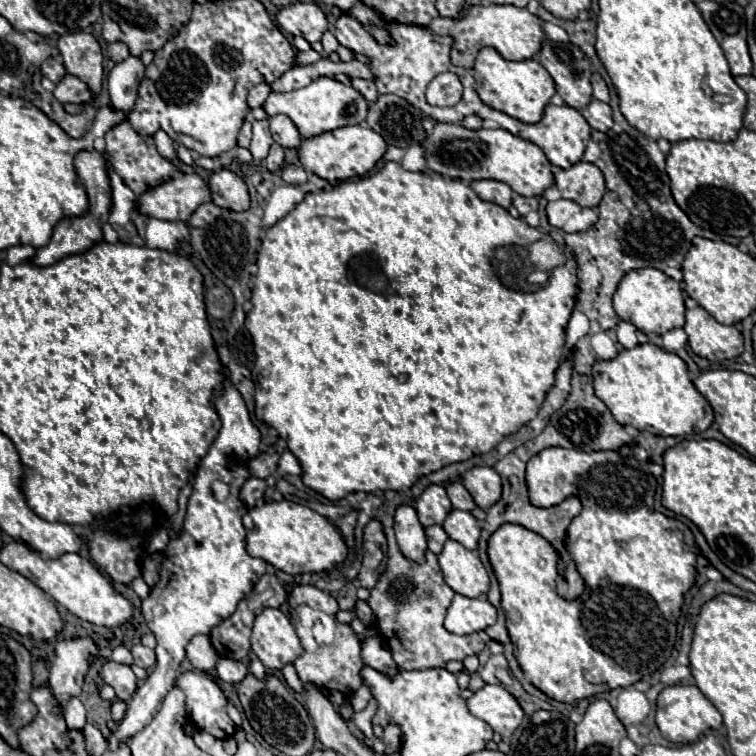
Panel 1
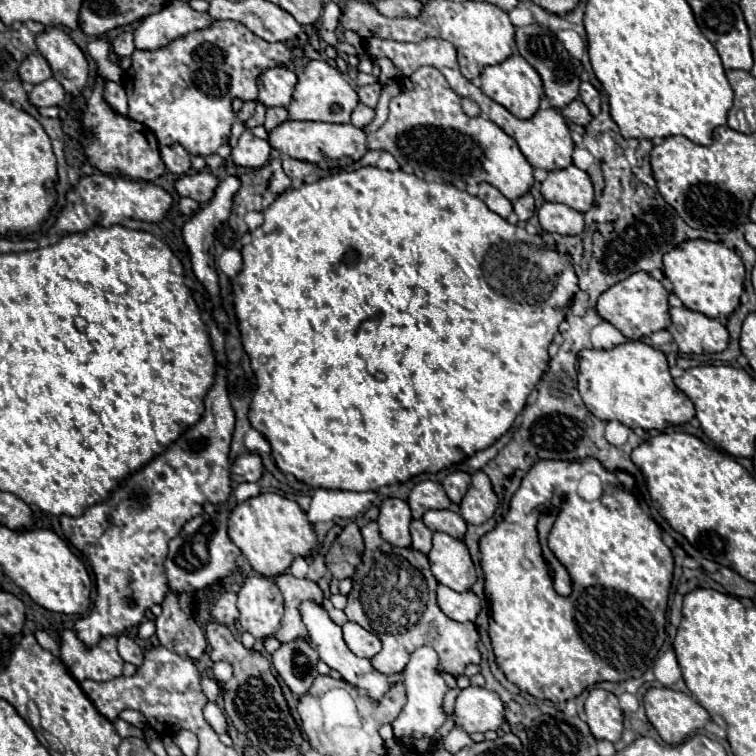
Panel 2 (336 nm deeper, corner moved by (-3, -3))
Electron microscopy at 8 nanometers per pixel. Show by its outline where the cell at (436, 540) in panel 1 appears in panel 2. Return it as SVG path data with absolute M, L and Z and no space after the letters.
M414 519L410 523L410 535L412 535L412 547L416 551L426 555L432 549L432 531L420 519Z

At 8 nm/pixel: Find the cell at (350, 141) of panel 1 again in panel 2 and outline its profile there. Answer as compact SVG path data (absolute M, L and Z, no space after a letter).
M288 119L268 133L268 143L288 157L294 157L300 161L310 161L310 163L316 163L324 169L350 165L350 163L340 163L340 161L358 161L368 151L366 133L358 127L352 127L350 123L336 125L336 123L290 121Z

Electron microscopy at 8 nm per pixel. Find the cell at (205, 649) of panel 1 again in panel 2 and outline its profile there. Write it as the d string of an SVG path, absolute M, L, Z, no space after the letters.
M172 593L162 603L162 615L156 619L156 635L160 645L188 659L200 659L208 647L204 631L192 615L180 609L178 597Z

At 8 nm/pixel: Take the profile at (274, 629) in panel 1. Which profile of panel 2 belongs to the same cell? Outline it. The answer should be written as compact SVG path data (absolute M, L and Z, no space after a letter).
M260 575L246 577L238 591L238 611L242 629L256 639L264 639L278 631L284 599L274 581Z

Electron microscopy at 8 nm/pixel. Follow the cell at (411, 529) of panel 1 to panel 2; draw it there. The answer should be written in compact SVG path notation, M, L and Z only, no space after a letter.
M384 499L380 503L380 513L378 513L378 529L380 535L386 543L394 547L408 547L412 543L408 525L412 521L410 507L402 499Z

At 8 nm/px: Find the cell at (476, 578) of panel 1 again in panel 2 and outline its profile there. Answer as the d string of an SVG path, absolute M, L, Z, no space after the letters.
M434 533L428 559L436 581L454 591L468 591L476 581L476 569L468 547L460 539L446 533Z

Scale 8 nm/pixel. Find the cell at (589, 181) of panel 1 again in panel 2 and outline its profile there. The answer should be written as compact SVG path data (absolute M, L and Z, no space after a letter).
M574 165L550 171L542 181L540 193L546 201L564 203L580 213L586 213L594 201L594 189L588 173Z

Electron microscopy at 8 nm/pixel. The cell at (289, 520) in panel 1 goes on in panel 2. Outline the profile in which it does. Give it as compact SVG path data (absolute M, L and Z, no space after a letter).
M260 493L238 503L230 511L228 537L248 559L252 569L264 577L286 573L296 555L306 557L316 547L316 535L310 521L306 519L306 513L298 507L298 503L278 493Z

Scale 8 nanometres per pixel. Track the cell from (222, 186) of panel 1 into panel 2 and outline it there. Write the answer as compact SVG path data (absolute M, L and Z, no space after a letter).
M198 171L194 175L182 175L176 179L174 189L180 197L190 197L198 203L208 203L212 199L218 179L208 171Z

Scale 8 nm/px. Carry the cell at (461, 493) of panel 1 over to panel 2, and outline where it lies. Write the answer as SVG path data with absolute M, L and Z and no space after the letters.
M454 471L442 481L442 485L444 485L444 491L450 497L450 501L460 503L460 499L464 497L464 493L470 485L470 475L464 473L464 471Z

